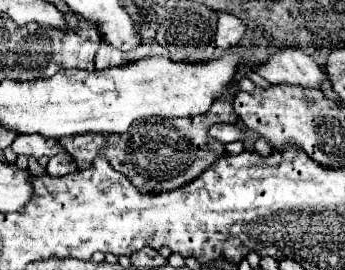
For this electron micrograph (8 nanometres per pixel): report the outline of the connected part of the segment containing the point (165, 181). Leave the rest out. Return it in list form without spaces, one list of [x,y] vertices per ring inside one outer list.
[[[217,100],[211,110],[203,116],[193,116],[193,118],[165,118],[157,120],[155,128],[153,126],[137,126],[131,134],[123,136],[103,136],[103,134],[87,134],[87,136],[63,136],[59,142],[67,148],[67,152],[75,158],[77,166],[89,168],[91,160],[95,156],[103,154],[111,166],[125,176],[141,190],[141,192],[167,192],[183,186],[185,182],[191,182],[197,178],[207,166],[211,166],[223,152],[225,146],[217,140],[211,140],[207,136],[209,126],[217,122],[237,122],[237,114],[233,106],[225,100]]]

